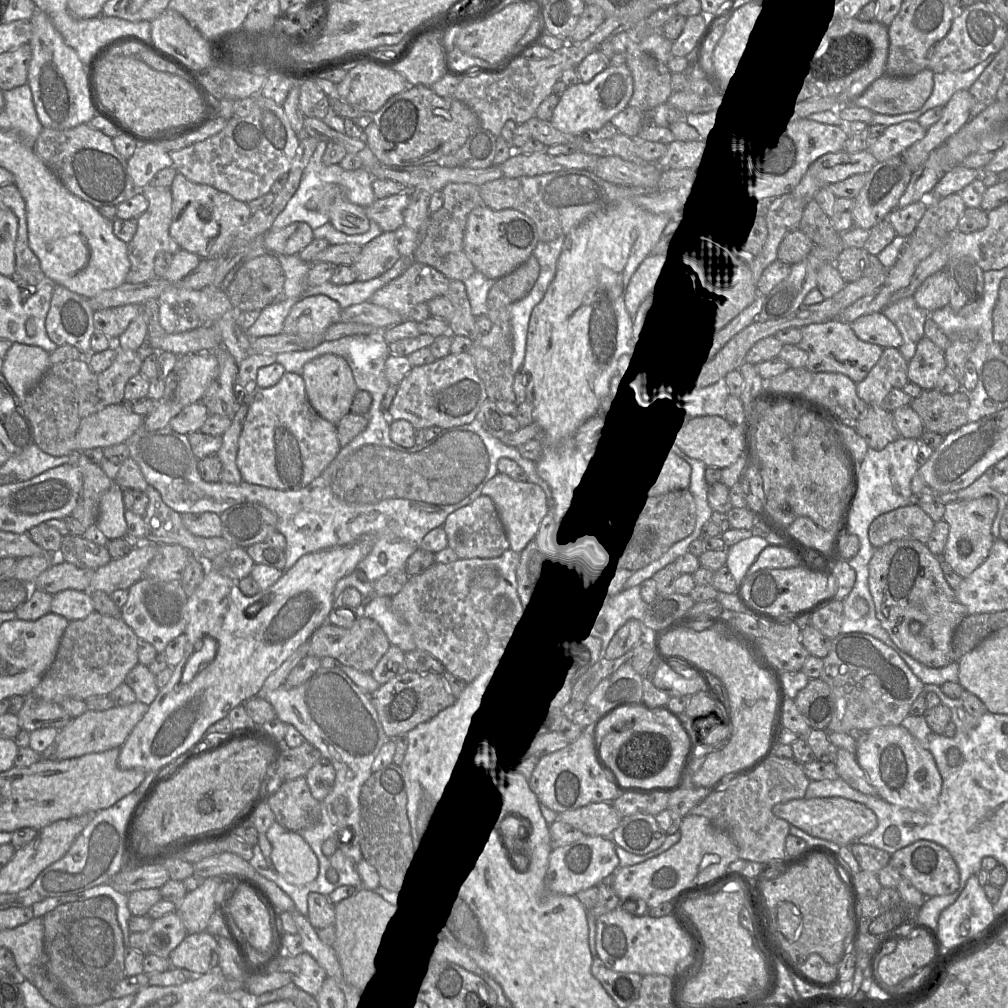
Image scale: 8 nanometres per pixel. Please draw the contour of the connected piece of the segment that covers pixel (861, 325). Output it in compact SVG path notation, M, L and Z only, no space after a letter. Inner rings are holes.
M872 312L850 323L854 334L862 341L882 348L899 348L902 337L897 327L882 312Z

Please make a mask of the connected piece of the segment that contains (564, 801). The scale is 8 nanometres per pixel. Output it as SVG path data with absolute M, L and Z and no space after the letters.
M596 723L583 729L580 736L563 749L539 757L528 777L530 789L540 802L556 813L575 810L598 802L613 802L623 793L613 781L601 759L599 744L595 739Z

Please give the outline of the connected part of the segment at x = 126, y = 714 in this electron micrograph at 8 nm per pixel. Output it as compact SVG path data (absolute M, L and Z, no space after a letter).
M138 700L126 706L114 706L104 711L86 711L73 718L62 730L56 739L54 757L59 760L70 759L90 753L100 753L113 748L120 748L128 736L144 717L148 706Z

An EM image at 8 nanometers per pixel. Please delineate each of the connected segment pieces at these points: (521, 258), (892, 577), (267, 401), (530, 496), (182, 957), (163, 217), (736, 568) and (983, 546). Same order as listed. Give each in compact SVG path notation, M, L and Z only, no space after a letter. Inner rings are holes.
M481 205L467 217L464 250L476 270L486 277L498 280L525 263L539 242L535 223L515 209L493 210Z
M894 540L875 548L869 563L869 591L876 616L891 640L904 653L920 663L941 668L954 662L952 637L969 613L945 579L939 557L918 540ZM912 622L920 622L918 634L910 631Z
M286 371L277 384L256 391L239 437L236 464L245 482L296 490L316 479L340 449L336 426L313 408L301 374Z
M498 472L483 487L482 495L489 496L498 511L510 542L510 549L521 552L544 532L544 519L549 505L544 490L535 483L518 481Z
M207 931L187 934L170 953L171 967L205 974L218 966L218 944Z
M151 187L140 189L140 193L147 199L148 208L137 219L137 230L133 239L127 243L127 255L130 261L130 270L126 276L126 283L145 283L156 278L154 261L159 253L174 255L181 248L170 236L169 228L172 222L172 195L170 187Z
M752 535L729 547L726 566L734 577L736 586L741 584L749 567L768 545L770 544L764 538Z
M992 496L945 504L943 520L949 525L949 534L942 558L962 578L969 576L989 556L995 541L992 525L997 511L998 501Z

